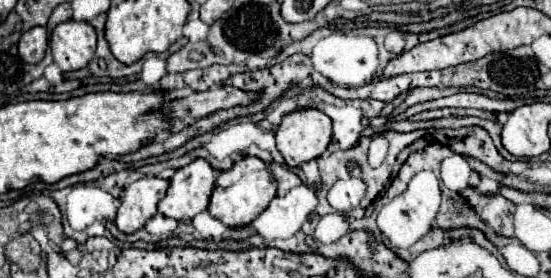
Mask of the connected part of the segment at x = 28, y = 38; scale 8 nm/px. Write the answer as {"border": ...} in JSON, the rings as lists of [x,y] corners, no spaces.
{"border":[[[34,26],[26,30],[18,42],[20,56],[28,64],[38,64],[44,58],[46,48],[48,48],[48,32],[44,26]]]}

